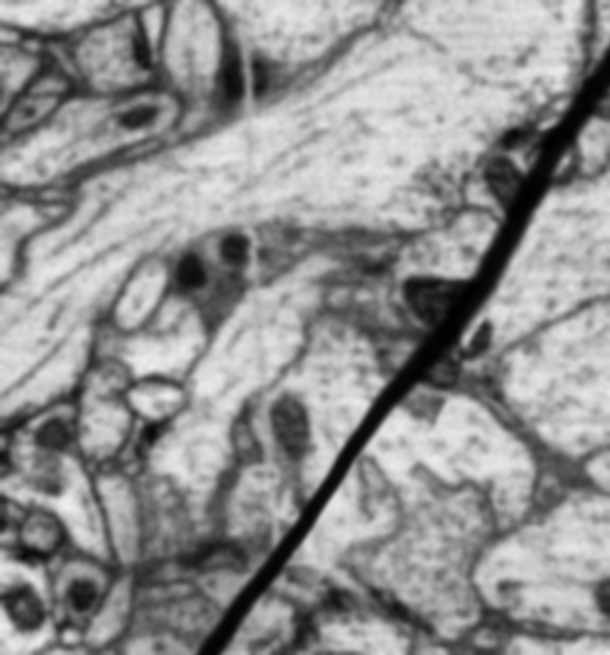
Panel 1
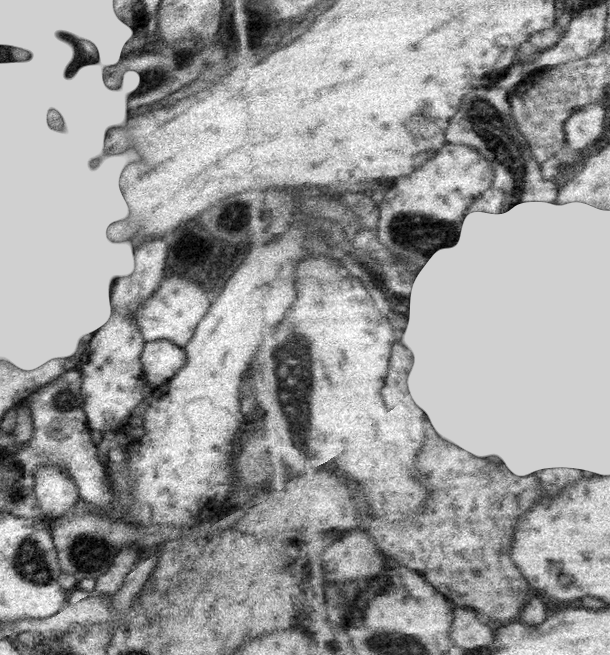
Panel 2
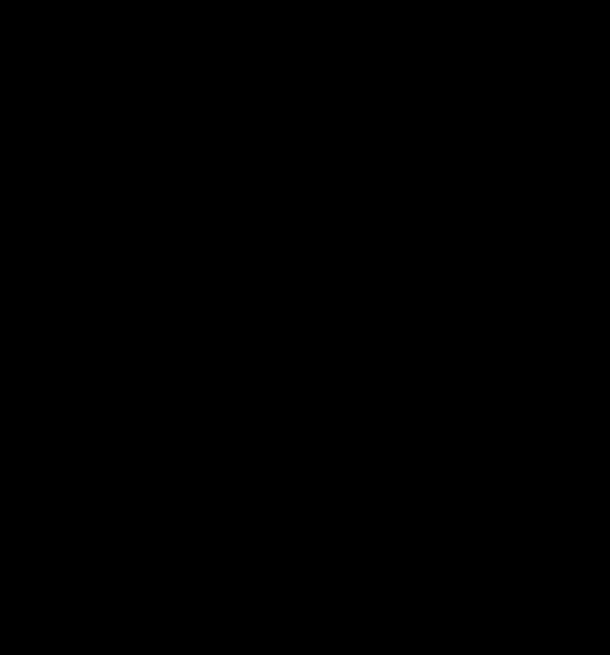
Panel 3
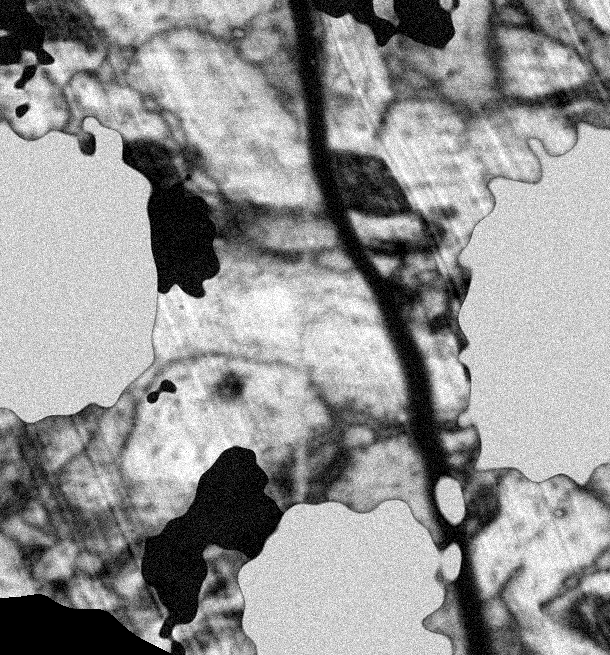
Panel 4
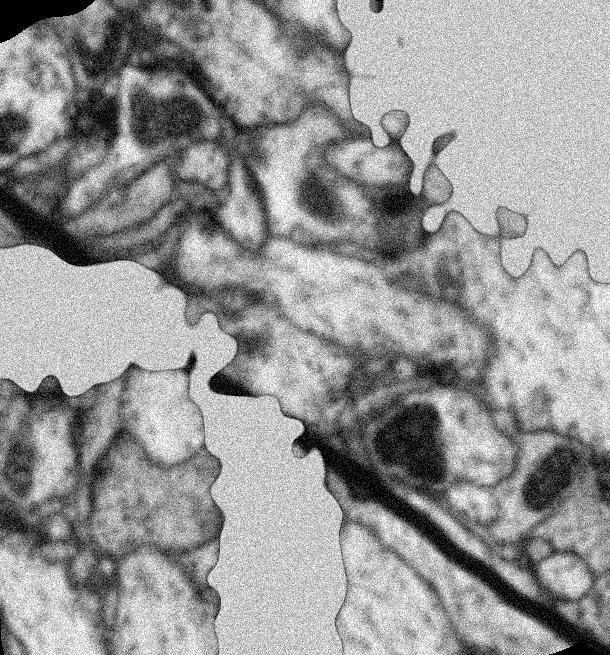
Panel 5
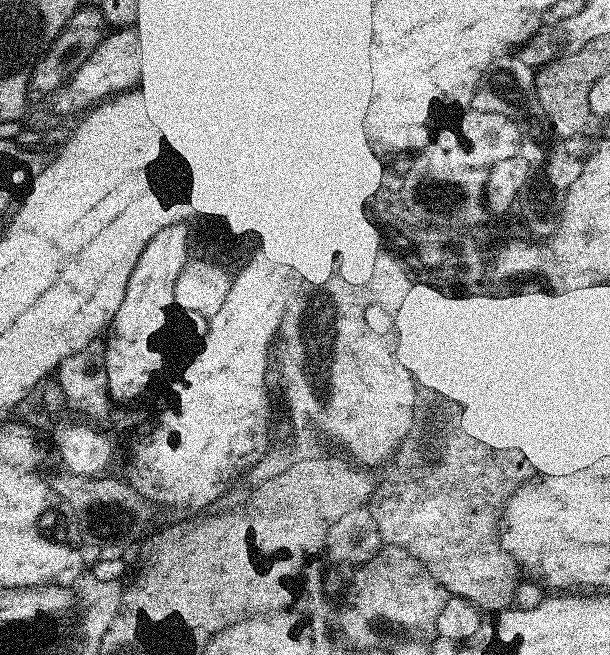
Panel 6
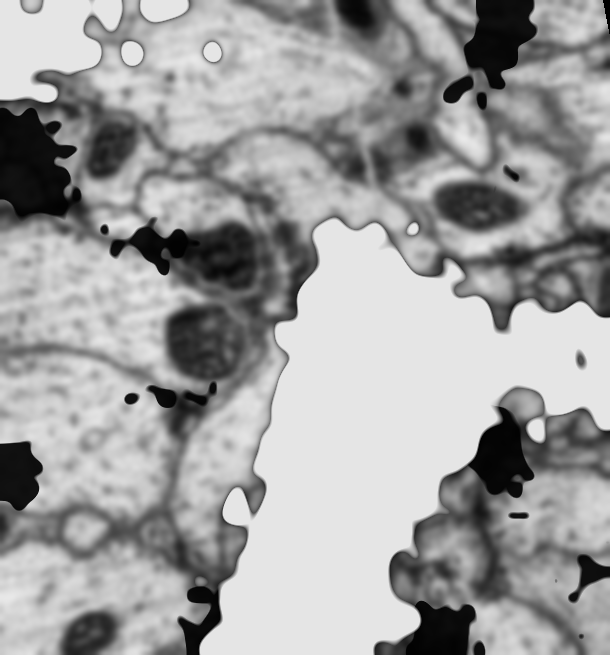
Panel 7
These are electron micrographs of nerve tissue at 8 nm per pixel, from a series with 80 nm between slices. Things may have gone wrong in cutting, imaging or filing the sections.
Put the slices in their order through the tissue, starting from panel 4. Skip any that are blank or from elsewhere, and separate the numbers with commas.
4, 7, 5, 1, 2, 6

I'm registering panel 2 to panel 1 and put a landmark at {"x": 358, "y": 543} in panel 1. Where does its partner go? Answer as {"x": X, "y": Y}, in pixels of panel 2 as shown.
{"x": 406, "y": 527}

